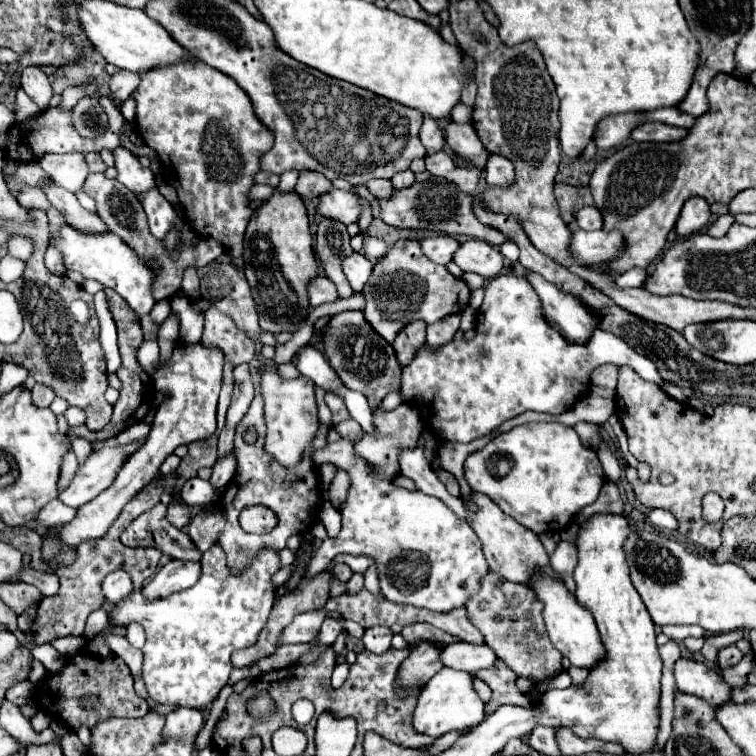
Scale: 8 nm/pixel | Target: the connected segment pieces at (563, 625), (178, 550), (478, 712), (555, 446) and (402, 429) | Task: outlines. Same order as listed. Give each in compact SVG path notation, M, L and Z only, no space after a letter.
M534 575L528 587L544 603L542 617L544 617L546 631L548 631L548 637L554 643L554 647L564 657L568 657L572 665L592 669L604 655L604 647L600 643L600 635L598 635L596 623L592 619L592 613L584 605L578 603L576 595L570 593L570 589L566 587L564 581L552 577L552 575Z
M156 503L150 511L144 511L140 517L136 517L120 535L120 539L128 547L158 547L172 559L202 559L202 553L194 547L190 537L172 527L172 523L166 519L166 505L162 503Z
M444 667L438 671L422 689L418 697L418 705L414 711L414 729L418 733L426 733L432 737L440 737L452 729L464 729L464 727L476 727L484 719L484 703L478 697L472 675L466 671L456 671L450 667Z
M524 423L496 435L484 449L468 455L464 475L474 491L486 493L504 513L536 533L559 532L568 527L576 513L596 501L604 483L604 471L596 451L584 447L576 431L562 423Z
M398 405L394 411L390 413L380 413L380 411L374 411L374 425L376 425L376 433L374 435L368 435L366 439L362 437L354 449L356 449L356 455L364 457L364 441L366 441L366 447L368 447L368 455L374 457L374 459L368 459L368 463L372 463L376 467L376 471L382 475L382 477L394 477L400 473L400 467L398 467L398 449L402 447L416 447L416 441L420 437L420 431L424 427L422 423L422 417L420 413L416 411L416 407L412 405Z

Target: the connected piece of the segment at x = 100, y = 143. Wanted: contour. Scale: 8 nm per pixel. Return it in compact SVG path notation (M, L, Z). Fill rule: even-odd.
M100 97L100 103L106 109L108 119L110 119L110 127L108 127L106 133L103 133L97 138L82 137L72 127L70 111L62 111L60 107L50 107L46 111L42 111L38 117L28 119L26 123L14 123L10 127L10 141L6 145L6 157L8 159L14 159L14 161L20 161L20 159L22 161L32 161L32 159L38 159L38 157L42 157L46 153L100 152L102 149L115 149L121 145L120 137L122 137L122 133L130 137L134 133L134 129L130 125L130 121L126 121L122 117L120 109L110 101L110 97Z

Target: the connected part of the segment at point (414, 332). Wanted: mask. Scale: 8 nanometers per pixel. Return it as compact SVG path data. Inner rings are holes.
M414 321L410 325L406 325L394 339L394 351L398 355L398 361L402 365L408 365L414 355L416 349L426 341L426 323L424 321Z

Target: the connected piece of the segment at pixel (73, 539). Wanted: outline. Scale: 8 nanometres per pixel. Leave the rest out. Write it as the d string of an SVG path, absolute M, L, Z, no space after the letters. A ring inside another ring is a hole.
M202 343L178 345L172 357L152 375L156 389L164 393L164 403L160 403L160 407L156 409L154 429L150 431L144 447L140 447L140 451L136 451L136 455L128 459L128 463L122 467L120 475L114 479L108 491L102 491L96 499L92 499L92 503L80 507L76 519L72 519L64 529L60 531L48 529L44 535L56 535L62 539L64 545L70 547L78 547L86 539L102 537L104 531L108 531L108 527L120 515L122 507L150 483L150 479L158 473L160 465L164 463L164 459L178 445L188 445L192 441L200 441L214 435L216 403L222 385L222 365L224 365L224 353L216 351L216 347L204 347Z

